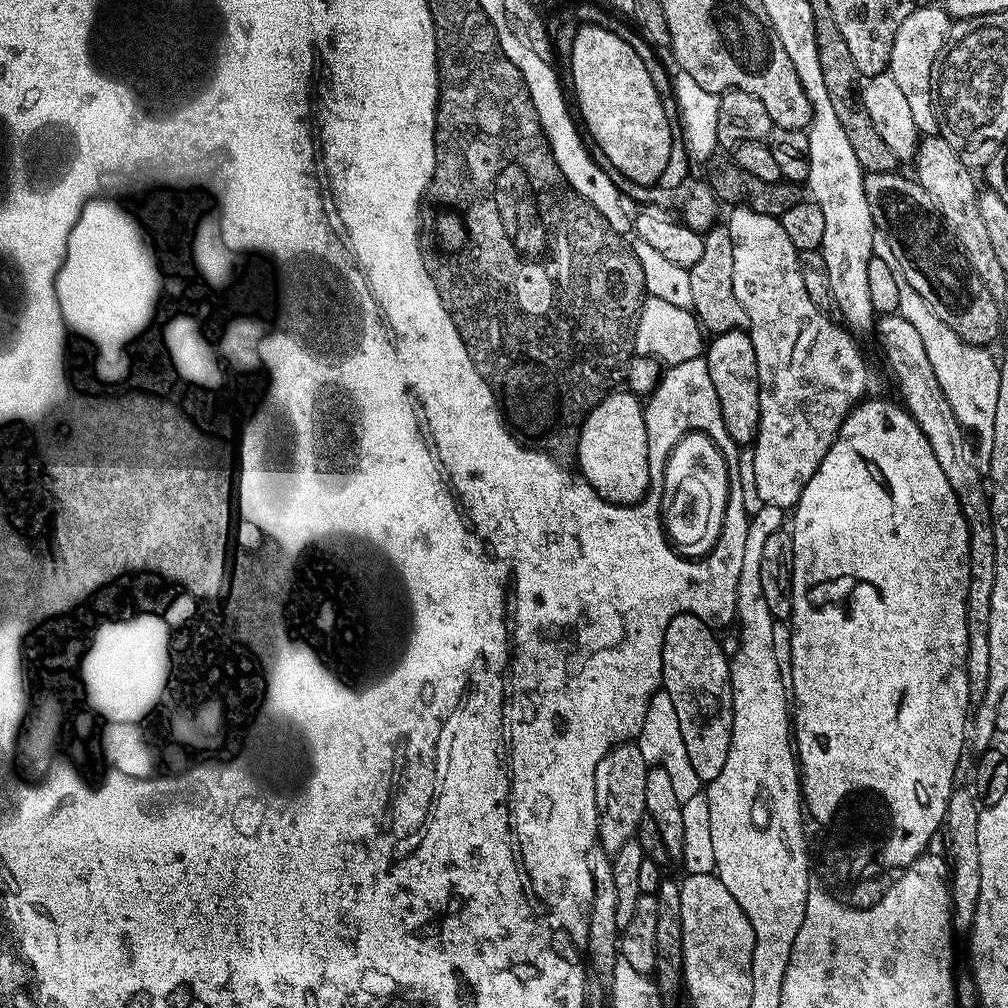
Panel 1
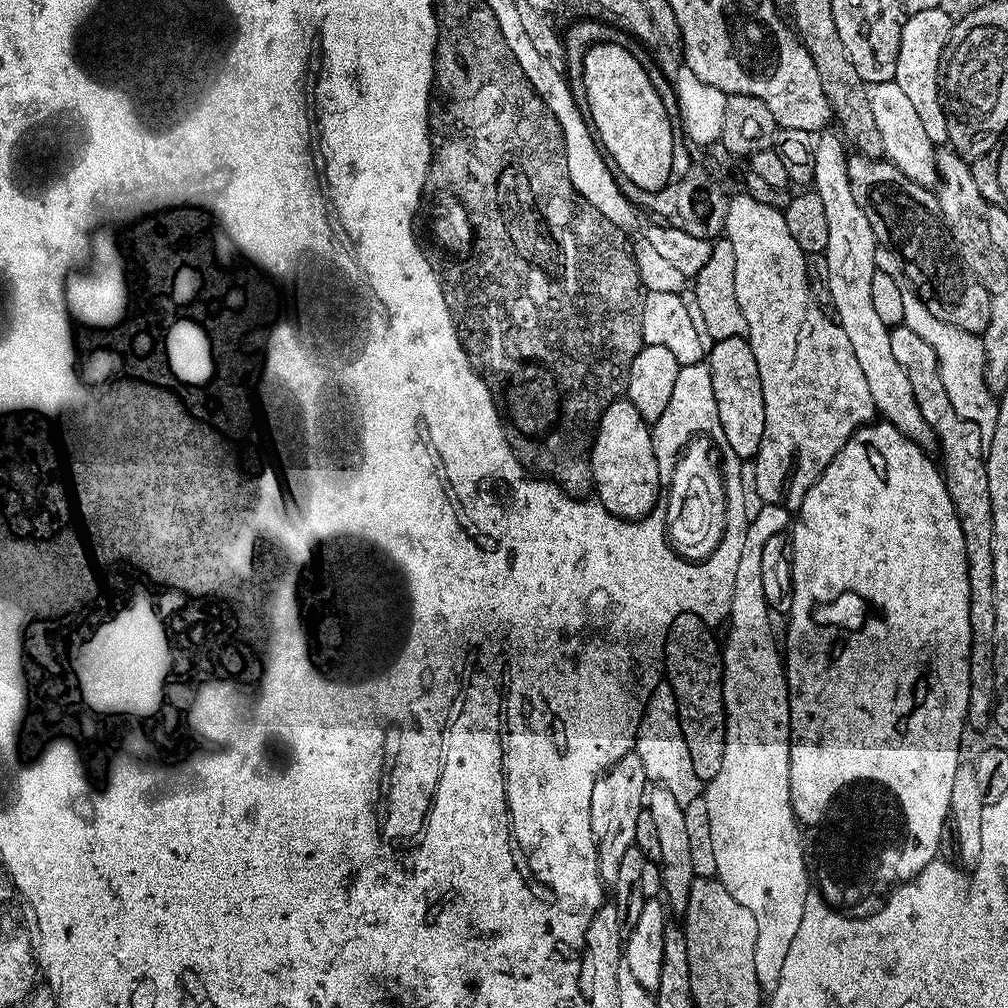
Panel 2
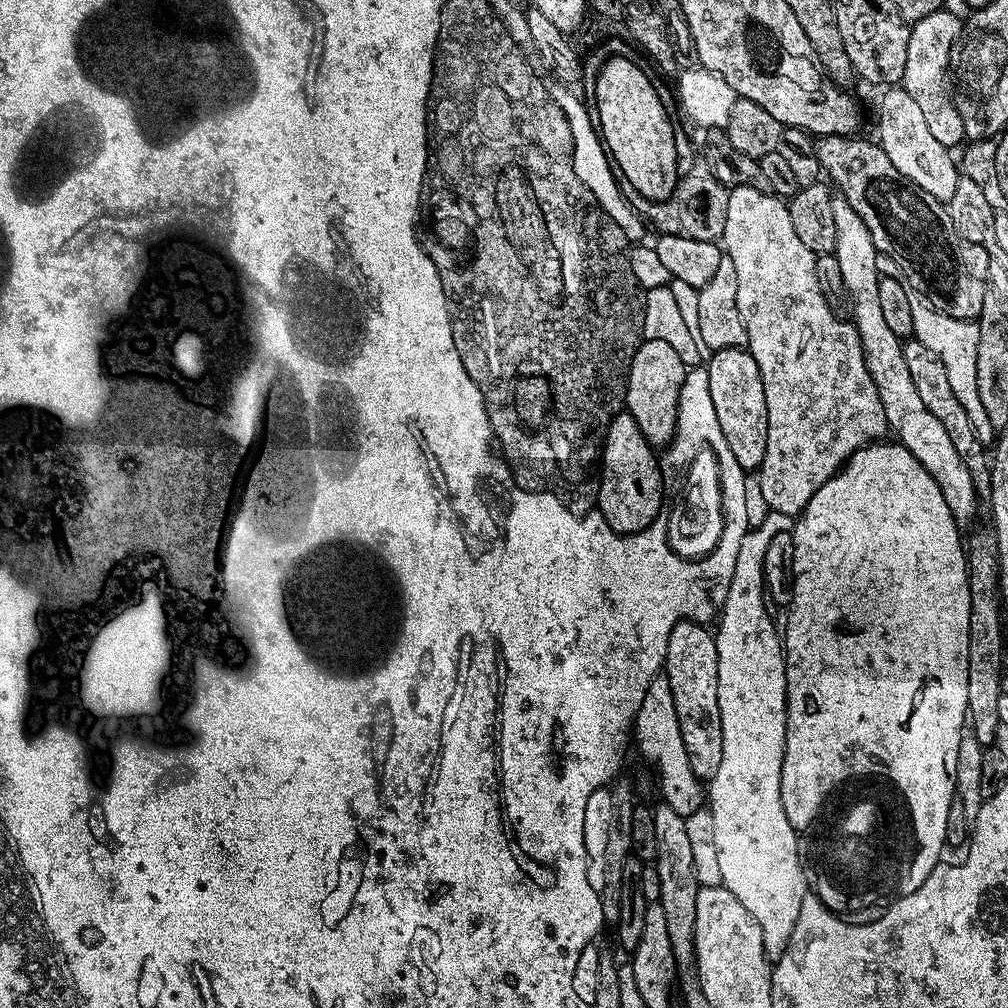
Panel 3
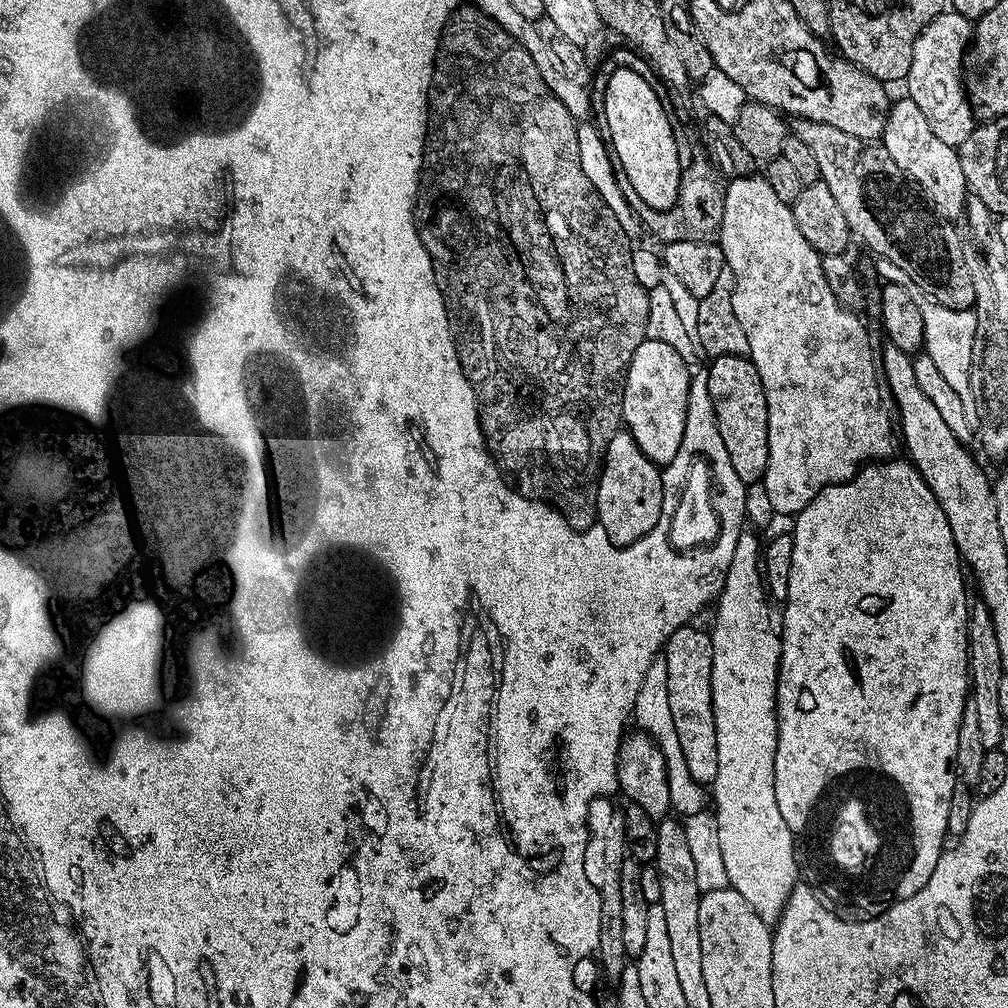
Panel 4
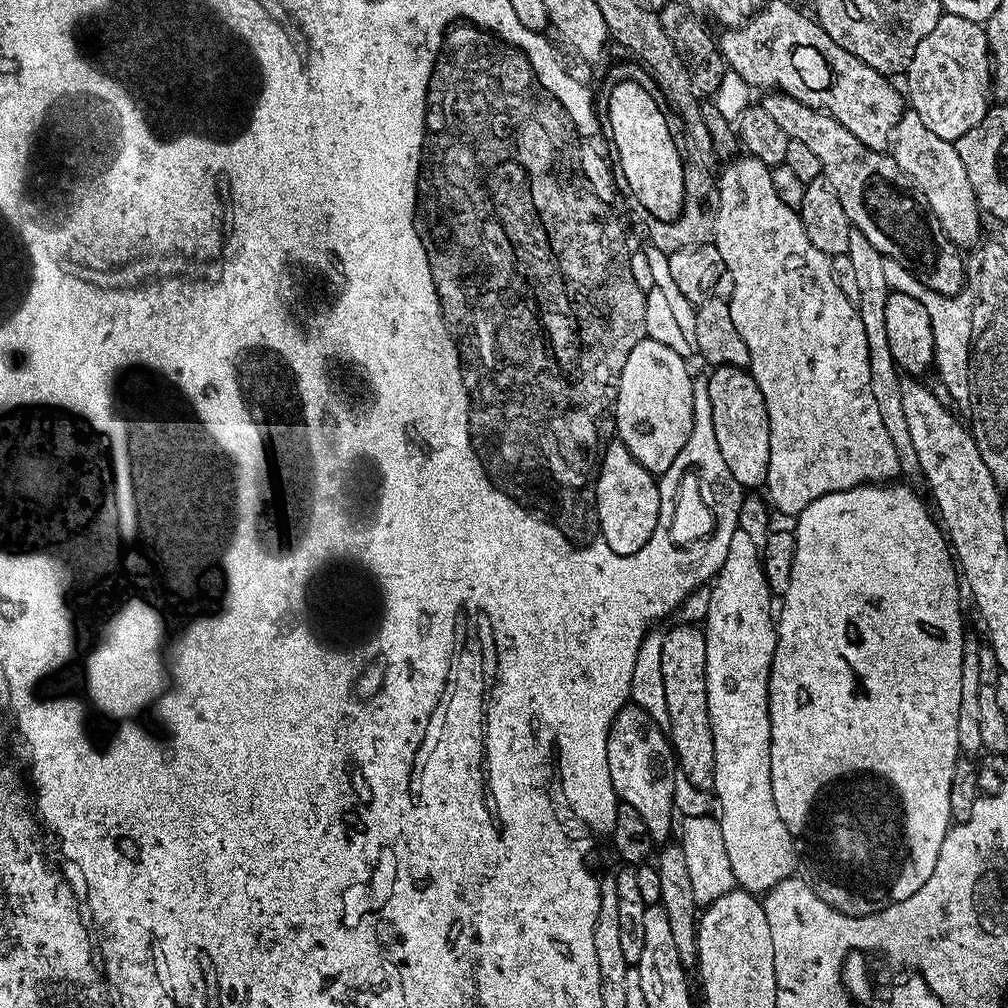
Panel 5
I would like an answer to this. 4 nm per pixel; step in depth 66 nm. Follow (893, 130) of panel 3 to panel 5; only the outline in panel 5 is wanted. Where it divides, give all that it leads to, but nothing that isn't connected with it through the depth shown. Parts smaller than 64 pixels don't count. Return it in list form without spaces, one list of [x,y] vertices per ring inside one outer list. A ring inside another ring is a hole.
[[[910,108],[900,116],[898,126],[893,132],[892,157],[915,185],[942,230],[957,246],[972,246],[981,239],[982,209],[953,141],[940,138],[927,129],[922,118]]]

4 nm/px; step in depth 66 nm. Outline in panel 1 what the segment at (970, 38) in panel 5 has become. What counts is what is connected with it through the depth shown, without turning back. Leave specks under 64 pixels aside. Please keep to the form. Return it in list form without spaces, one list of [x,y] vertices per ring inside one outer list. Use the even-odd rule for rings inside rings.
[[[939,7],[936,8],[916,8],[908,15],[906,22],[898,26],[898,34],[894,34],[894,50],[890,50],[888,63],[888,72],[898,82],[898,89],[902,90],[903,97],[910,106],[914,124],[924,136],[935,136],[941,131],[938,104],[934,99],[934,69],[944,48],[944,41],[950,35],[950,20]]]

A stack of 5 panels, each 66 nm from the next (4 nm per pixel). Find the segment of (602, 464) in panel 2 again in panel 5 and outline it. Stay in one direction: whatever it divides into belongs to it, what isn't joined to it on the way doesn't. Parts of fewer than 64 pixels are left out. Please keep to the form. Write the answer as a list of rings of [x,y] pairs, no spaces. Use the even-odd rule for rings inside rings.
[[[619,438],[609,440],[600,459],[600,477],[596,480],[596,513],[600,519],[599,535],[606,546],[614,550],[614,554],[625,557],[644,550],[646,542],[650,542],[650,534],[654,534],[654,526],[658,526],[660,521],[660,486],[657,477],[635,460]]]

